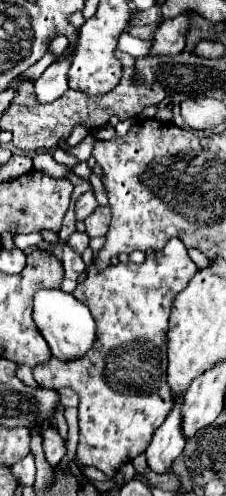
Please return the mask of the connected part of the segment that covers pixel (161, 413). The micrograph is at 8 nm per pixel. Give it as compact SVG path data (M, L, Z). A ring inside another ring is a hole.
M172 238L168 244L150 256L146 256L144 264L120 262L116 266L108 266L98 272L96 264L90 262L86 280L78 284L74 296L84 302L94 320L96 320L96 344L94 348L72 362L62 362L52 358L46 364L34 368L34 380L44 388L60 390L64 386L72 388L80 396L80 444L78 444L78 460L84 466L94 466L102 470L106 476L114 476L118 468L126 462L132 462L136 456L144 454L156 428L166 420L168 412L174 406L174 396L170 384L166 380L166 332L168 332L168 316L172 308L172 300L180 294L190 278L196 274L196 264L190 260L186 246Z

